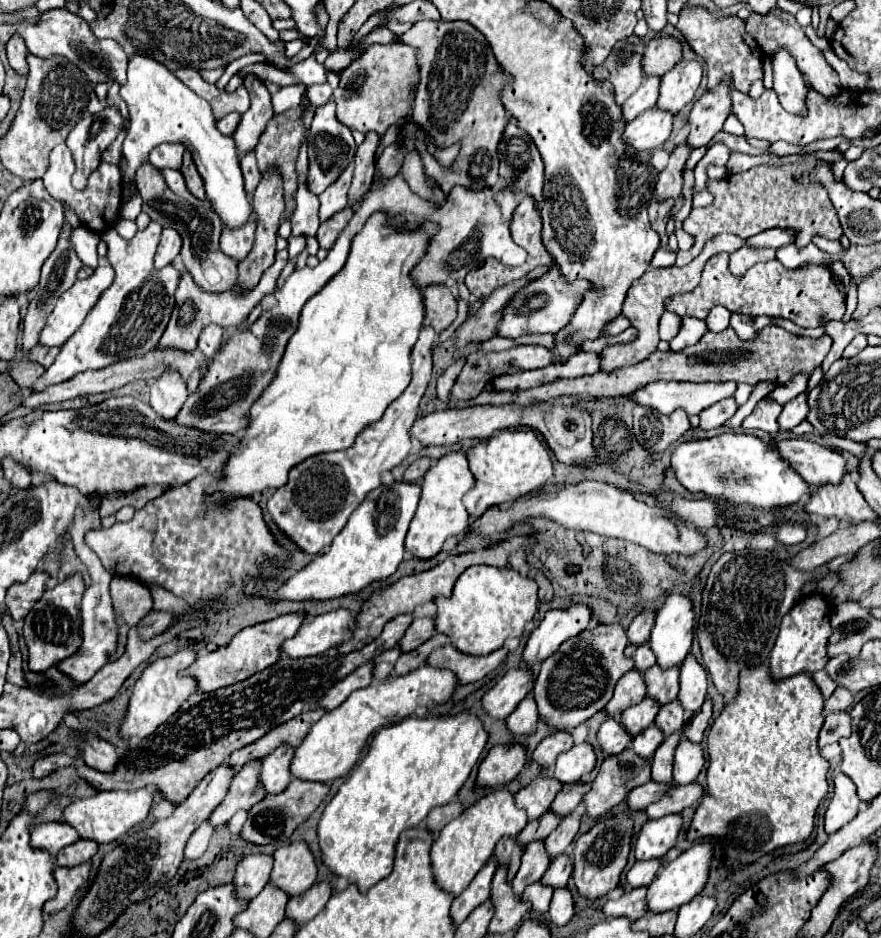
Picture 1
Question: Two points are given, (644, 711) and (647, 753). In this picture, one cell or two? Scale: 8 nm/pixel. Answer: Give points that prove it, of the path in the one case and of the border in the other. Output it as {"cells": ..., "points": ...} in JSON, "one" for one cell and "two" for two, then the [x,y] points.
{"cells":"two","points":[[632,739],[635,739],[639,734],[642,734],[643,730],[646,730],[649,726],[651,726],[651,724],[654,724]]}

